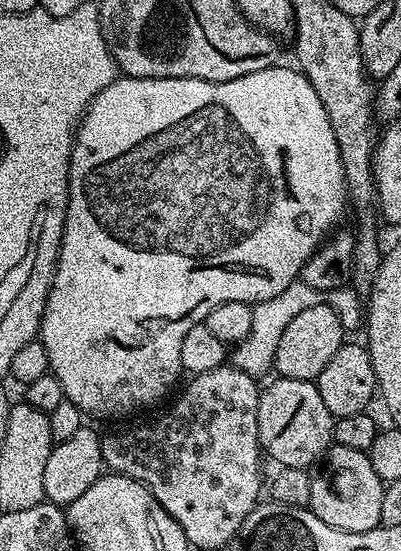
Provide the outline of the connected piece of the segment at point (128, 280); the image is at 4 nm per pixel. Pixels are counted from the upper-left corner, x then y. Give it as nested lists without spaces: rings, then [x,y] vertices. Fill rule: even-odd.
[[[276,66],[257,70],[257,74],[245,74],[241,78],[233,78],[229,82],[209,82],[208,80],[194,80],[193,78],[161,78],[160,80],[142,80],[136,76],[123,76],[116,78],[112,84],[105,86],[101,94],[97,94],[91,100],[91,105],[83,113],[83,118],[79,122],[79,127],[75,133],[75,145],[71,151],[71,161],[69,162],[69,194],[67,195],[67,213],[63,223],[63,237],[59,247],[59,257],[55,263],[55,273],[51,289],[47,295],[47,305],[43,311],[43,320],[39,324],[39,334],[37,339],[45,346],[45,354],[49,354],[50,375],[61,382],[61,390],[64,397],[73,402],[83,411],[84,417],[100,416],[107,420],[110,416],[131,416],[134,412],[139,412],[142,408],[151,408],[158,400],[163,400],[167,396],[167,391],[178,382],[181,377],[181,342],[185,339],[185,334],[193,330],[193,326],[206,321],[209,310],[213,306],[221,306],[221,302],[245,302],[252,306],[265,302],[269,298],[277,298],[285,286],[289,286],[294,280],[299,279],[299,271],[309,262],[309,258],[320,248],[320,246],[332,235],[335,223],[343,216],[343,211],[348,211],[349,197],[347,195],[347,182],[345,180],[345,170],[341,166],[341,154],[337,150],[337,138],[333,138],[333,126],[329,126],[329,114],[325,114],[325,106],[321,98],[317,98],[317,90],[308,82],[306,76],[294,67],[282,68]]]

